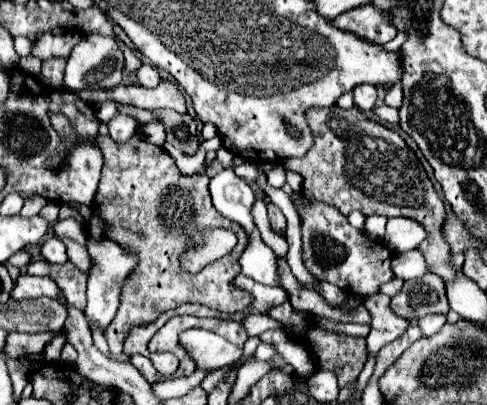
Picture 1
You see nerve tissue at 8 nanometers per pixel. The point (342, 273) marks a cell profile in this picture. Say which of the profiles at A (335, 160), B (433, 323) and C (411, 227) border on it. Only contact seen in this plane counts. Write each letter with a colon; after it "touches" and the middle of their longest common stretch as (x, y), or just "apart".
A: touches (325, 204)
B: apart
C: touches (387, 248)

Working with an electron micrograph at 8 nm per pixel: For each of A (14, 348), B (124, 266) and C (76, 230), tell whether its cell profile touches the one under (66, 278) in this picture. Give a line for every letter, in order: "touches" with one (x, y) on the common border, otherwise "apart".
A: apart
B: touches (85, 292)
C: apart

